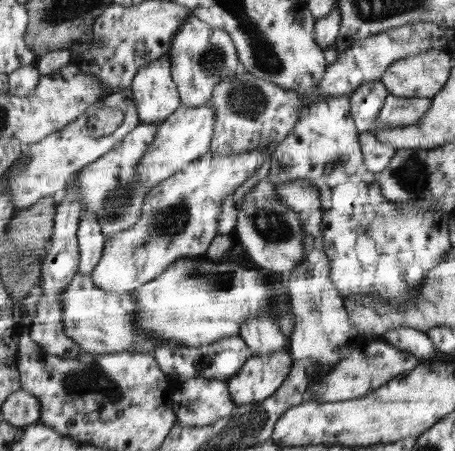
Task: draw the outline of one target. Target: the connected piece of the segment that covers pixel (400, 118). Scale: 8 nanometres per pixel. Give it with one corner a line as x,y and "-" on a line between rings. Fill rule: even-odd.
389,94
374,123
378,127
413,125
429,111
432,98
401,97

